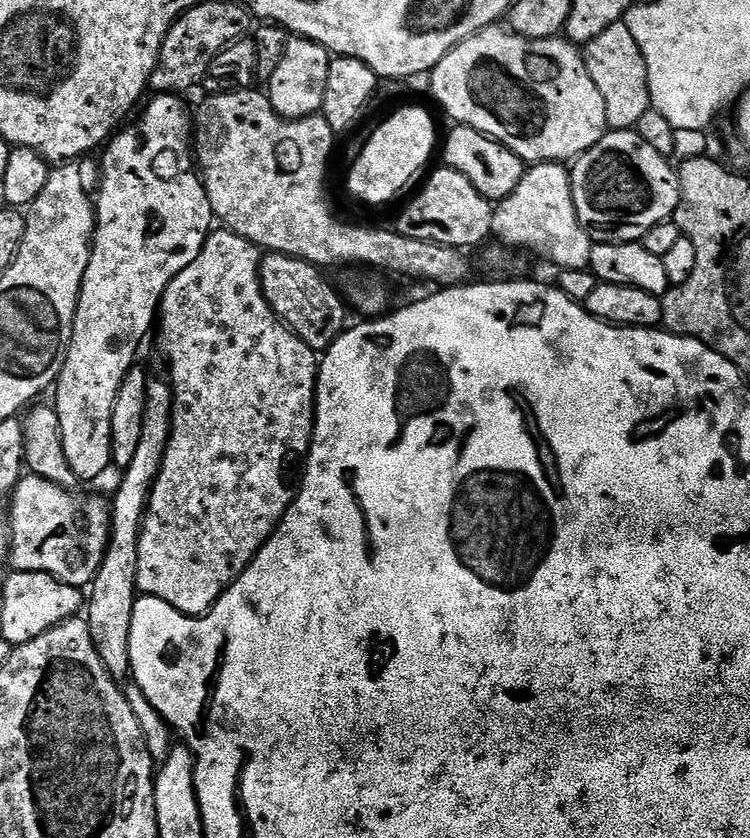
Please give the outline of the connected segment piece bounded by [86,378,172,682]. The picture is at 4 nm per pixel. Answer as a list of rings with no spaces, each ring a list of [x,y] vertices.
[[[156,378],[149,379],[148,382],[148,401],[146,402],[146,418],[142,422],[142,442],[138,442],[138,450],[134,454],[134,462],[130,462],[130,466],[123,469],[122,475],[124,476],[120,480],[120,485],[116,488],[116,497],[111,497],[110,507],[112,510],[112,533],[108,539],[108,549],[104,551],[104,557],[102,558],[102,566],[98,570],[98,574],[92,579],[90,585],[90,595],[86,600],[86,619],[90,626],[90,638],[94,638],[94,650],[98,650],[98,658],[102,658],[102,666],[106,666],[106,670],[111,674],[113,680],[120,682],[123,681],[123,676],[127,677],[131,673],[132,667],[130,666],[130,622],[134,618],[134,606],[138,599],[138,593],[136,591],[136,575],[138,574],[138,542],[140,541],[140,527],[144,524],[144,514],[148,511],[148,496],[152,492],[152,484],[156,480],[156,476],[160,473],[160,467],[162,466],[162,458],[164,457],[164,451],[168,445],[168,431],[172,429],[172,386],[167,379]]]

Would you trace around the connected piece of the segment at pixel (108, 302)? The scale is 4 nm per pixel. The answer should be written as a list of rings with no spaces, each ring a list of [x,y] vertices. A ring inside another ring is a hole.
[[[156,94],[151,98],[153,100],[148,105],[146,105],[147,103],[143,105],[143,108],[145,107],[144,117],[137,124],[130,125],[128,129],[125,127],[123,130],[117,131],[107,141],[106,147],[103,149],[103,152],[105,151],[104,181],[100,184],[100,193],[95,193],[94,196],[97,223],[96,235],[92,237],[90,262],[86,266],[86,274],[80,287],[80,301],[76,307],[76,317],[72,327],[72,341],[68,347],[66,362],[62,366],[60,377],[56,379],[54,385],[54,393],[56,392],[54,407],[58,414],[58,422],[62,426],[62,446],[66,450],[66,458],[70,462],[70,470],[74,470],[77,481],[80,482],[96,480],[107,468],[111,469],[113,467],[112,447],[110,446],[110,418],[114,410],[114,398],[122,386],[122,378],[126,378],[128,371],[137,363],[136,351],[139,350],[140,343],[144,340],[144,335],[151,328],[153,331],[154,319],[166,286],[178,273],[186,270],[186,266],[190,266],[190,262],[194,262],[194,258],[198,258],[198,254],[204,249],[204,244],[208,240],[209,232],[213,231],[214,228],[210,198],[206,194],[204,181],[199,171],[194,167],[194,160],[190,155],[190,141],[194,136],[194,120],[190,115],[190,108],[188,112],[187,106],[180,101],[183,99],[176,94]]]

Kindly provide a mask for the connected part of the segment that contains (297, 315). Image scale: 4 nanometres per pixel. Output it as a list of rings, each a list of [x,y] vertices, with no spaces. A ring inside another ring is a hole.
[[[268,252],[260,262],[260,285],[266,302],[292,333],[317,350],[327,350],[346,330],[344,304],[323,275],[327,276],[317,265],[281,252]]]

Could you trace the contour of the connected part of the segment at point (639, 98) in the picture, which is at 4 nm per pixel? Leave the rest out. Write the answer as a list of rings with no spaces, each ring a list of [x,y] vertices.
[[[627,21],[608,26],[602,34],[591,40],[585,47],[588,73],[598,86],[606,102],[606,116],[609,129],[629,131],[635,129],[639,120],[651,109],[649,98],[649,75],[646,74],[646,60],[634,39]]]

